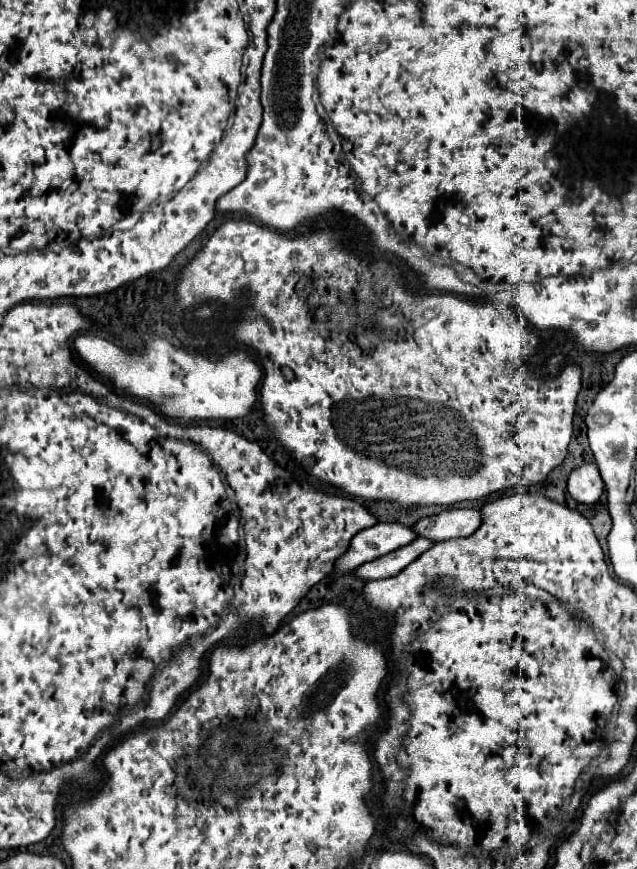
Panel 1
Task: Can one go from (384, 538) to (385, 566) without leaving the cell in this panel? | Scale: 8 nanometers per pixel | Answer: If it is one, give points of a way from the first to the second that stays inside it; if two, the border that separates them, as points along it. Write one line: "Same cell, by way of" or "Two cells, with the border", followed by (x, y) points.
Two cells, with the border (358, 568), (367, 562), (371, 562), (371, 560), (376, 560), (412, 542)

